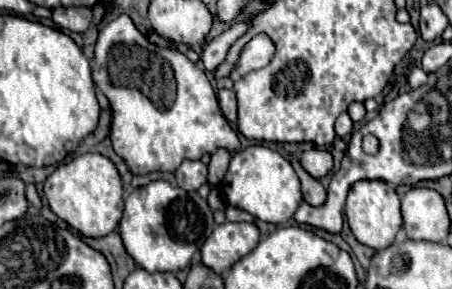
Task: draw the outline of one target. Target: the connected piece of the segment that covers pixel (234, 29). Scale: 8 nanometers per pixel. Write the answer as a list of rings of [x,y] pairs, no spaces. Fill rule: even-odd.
[[[237,21],[233,23],[227,31],[223,31],[219,37],[215,37],[207,49],[203,51],[203,65],[209,73],[215,73],[217,67],[227,59],[227,51],[231,49],[231,45],[249,31],[251,23],[249,21]]]

